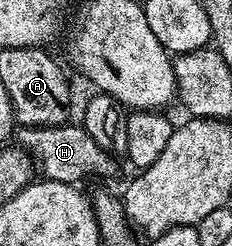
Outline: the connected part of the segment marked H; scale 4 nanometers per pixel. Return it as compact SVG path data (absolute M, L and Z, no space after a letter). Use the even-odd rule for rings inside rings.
M74 122L47 128L19 127L16 132L17 147L30 157L35 169L45 179L77 185L78 179L90 176L110 176L114 172L115 157L109 156L86 133L85 128Z

